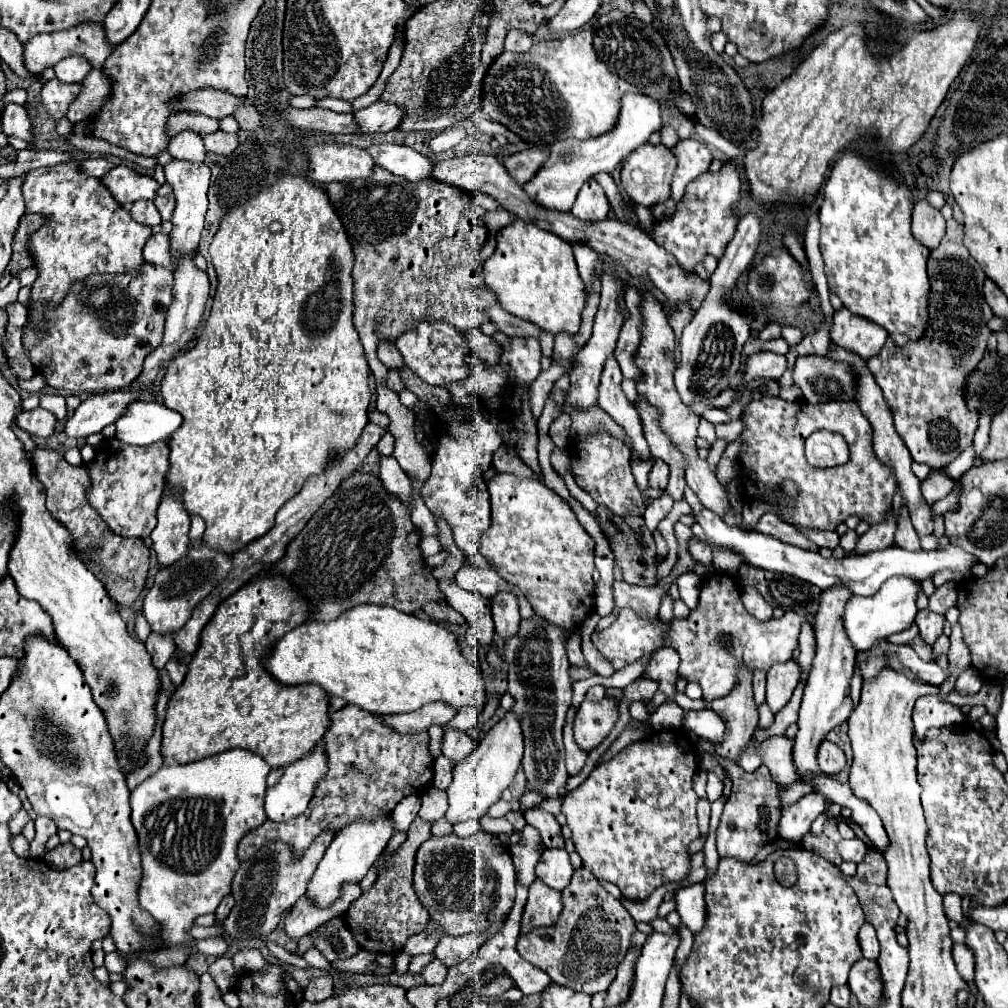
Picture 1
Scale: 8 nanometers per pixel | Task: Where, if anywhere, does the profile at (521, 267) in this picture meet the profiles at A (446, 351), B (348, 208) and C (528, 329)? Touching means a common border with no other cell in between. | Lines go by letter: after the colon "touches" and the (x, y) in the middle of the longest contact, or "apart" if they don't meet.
A: apart
B: touches (488, 285)
C: touches (520, 317)

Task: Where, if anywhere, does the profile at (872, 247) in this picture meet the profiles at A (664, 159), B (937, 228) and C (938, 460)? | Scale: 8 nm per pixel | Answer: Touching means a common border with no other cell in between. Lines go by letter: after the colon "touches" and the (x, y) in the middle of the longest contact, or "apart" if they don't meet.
A: apart
B: touches (913, 234)
C: touches (927, 308)

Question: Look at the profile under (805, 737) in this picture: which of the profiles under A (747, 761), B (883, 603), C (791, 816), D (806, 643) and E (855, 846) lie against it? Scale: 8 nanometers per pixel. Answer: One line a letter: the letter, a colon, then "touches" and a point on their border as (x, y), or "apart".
A: touches (794, 766)
B: touches (843, 626)
C: touches (798, 799)
D: touches (813, 656)
E: apart

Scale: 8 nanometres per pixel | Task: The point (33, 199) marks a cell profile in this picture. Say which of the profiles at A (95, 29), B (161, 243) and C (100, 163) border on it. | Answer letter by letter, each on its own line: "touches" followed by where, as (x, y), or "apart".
A: apart
B: touches (143, 248)
C: touches (87, 173)

